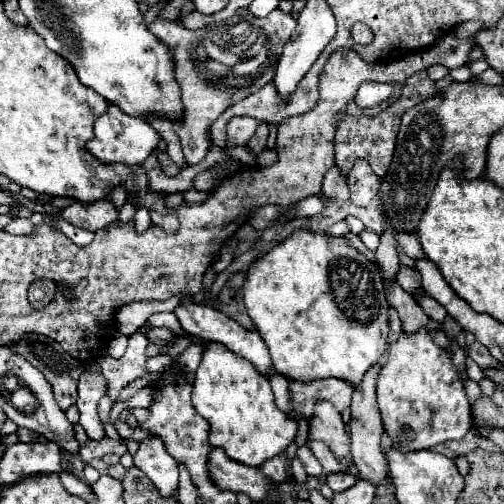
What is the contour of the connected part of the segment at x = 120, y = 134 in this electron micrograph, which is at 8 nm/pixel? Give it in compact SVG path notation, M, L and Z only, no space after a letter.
M109 105L109 109L103 113L103 117L99 117L93 125L93 139L87 141L87 149L91 151L91 155L95 159L99 159L105 165L113 165L113 163L123 163L123 165L141 165L151 151L157 147L159 143L159 133L143 119L143 117L127 117L125 113L119 113L119 109L115 109L115 105Z

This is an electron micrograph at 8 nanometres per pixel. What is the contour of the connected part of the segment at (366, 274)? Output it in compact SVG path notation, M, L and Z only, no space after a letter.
M299 229L295 233L291 233L287 239L275 243L275 247L261 255L247 271L245 283L243 283L243 303L247 307L247 313L251 317L251 321L257 327L257 333L261 335L261 339L267 343L269 351L271 351L271 359L273 359L273 367L277 373L285 375L287 379L295 381L313 381L313 379L325 379L325 377L337 377L337 379L345 379L349 383L353 383L355 387L359 385L359 381L363 379L363 375L367 373L367 369L371 365L375 365L381 355L385 353L385 339L389 333L389 303L383 291L383 279L379 269L375 267L375 263L371 263L361 251L357 251L355 247L351 247L347 243L345 237L333 237L327 235L323 231L311 231L311 229Z

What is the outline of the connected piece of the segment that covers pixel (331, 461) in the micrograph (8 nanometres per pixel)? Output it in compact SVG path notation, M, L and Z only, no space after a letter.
M311 441L307 445L313 449L313 453L319 459L319 463L323 465L325 473L339 473L339 471L343 471L343 463L331 453L331 449L327 449L327 445L323 445L319 441Z

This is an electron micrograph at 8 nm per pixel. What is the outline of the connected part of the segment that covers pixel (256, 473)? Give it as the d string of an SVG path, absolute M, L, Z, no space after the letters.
M211 449L207 457L207 471L219 491L247 493L251 501L257 503L265 499L265 493L271 487L271 481L259 469L231 461L223 449Z

